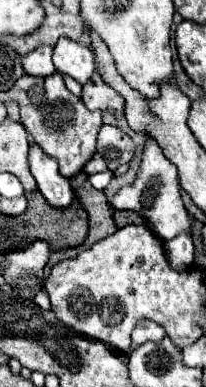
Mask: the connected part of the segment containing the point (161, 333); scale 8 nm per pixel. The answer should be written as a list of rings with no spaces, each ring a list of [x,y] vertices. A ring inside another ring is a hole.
[[[141,319],[133,331],[131,337],[131,349],[137,349],[137,345],[143,345],[147,341],[161,341],[165,337],[165,329],[161,329],[157,323]]]

